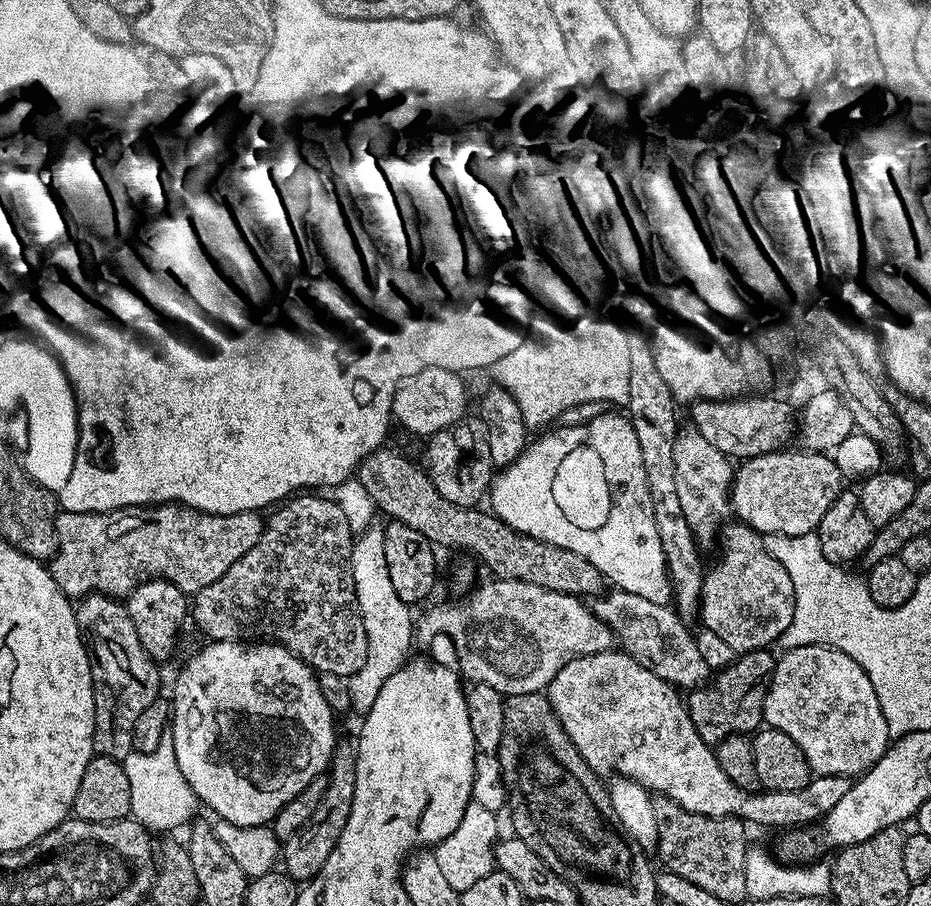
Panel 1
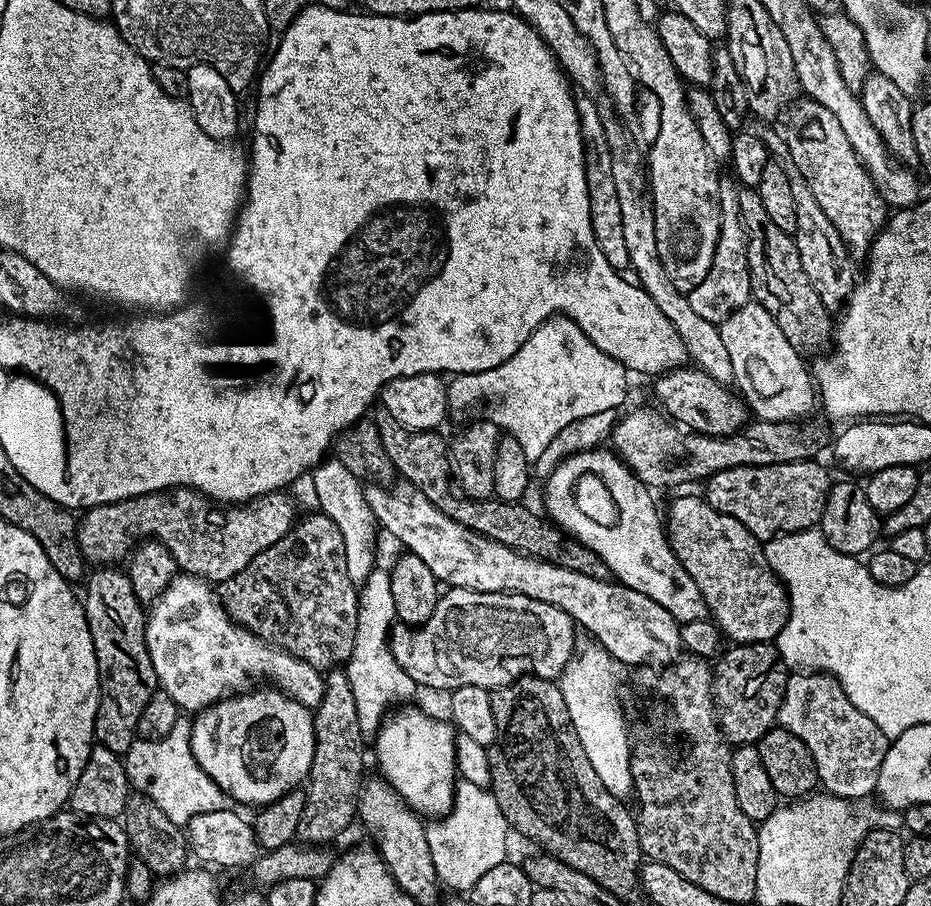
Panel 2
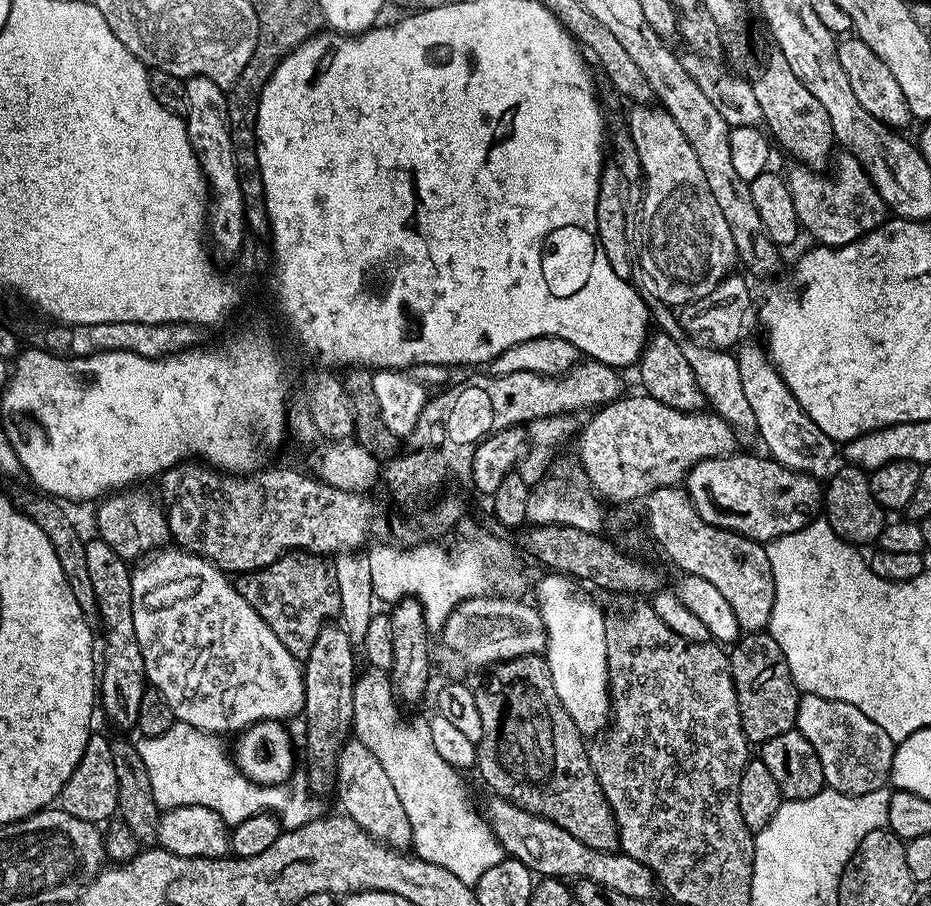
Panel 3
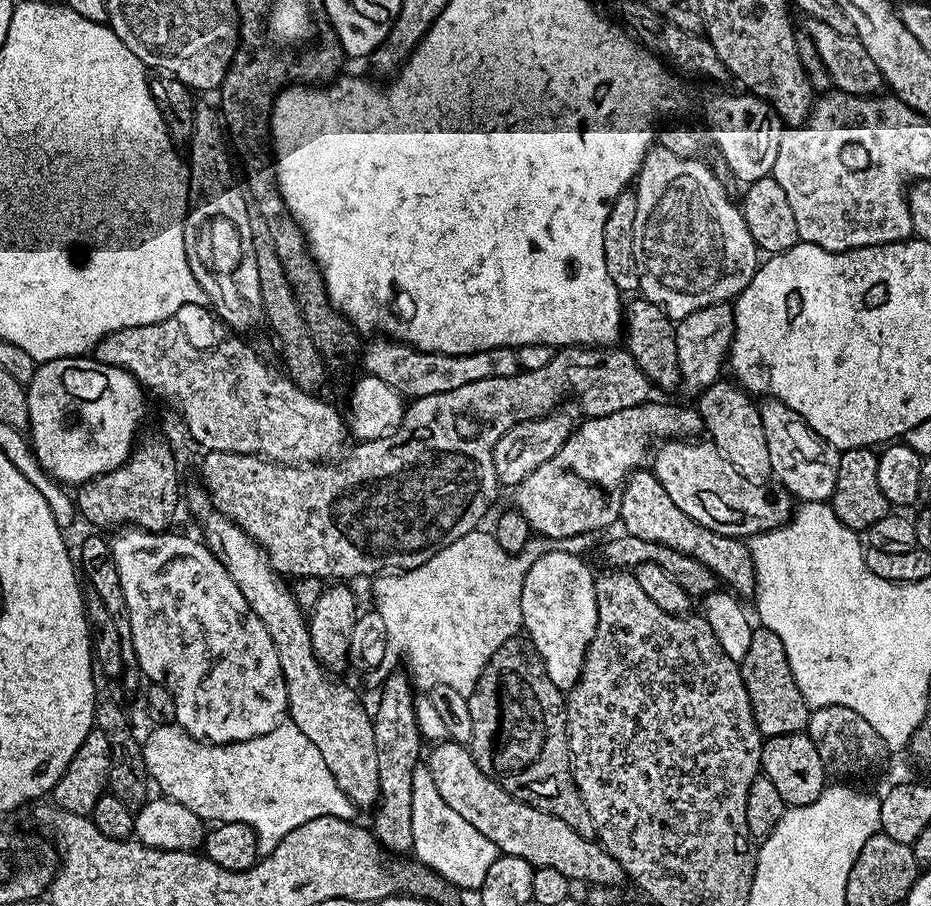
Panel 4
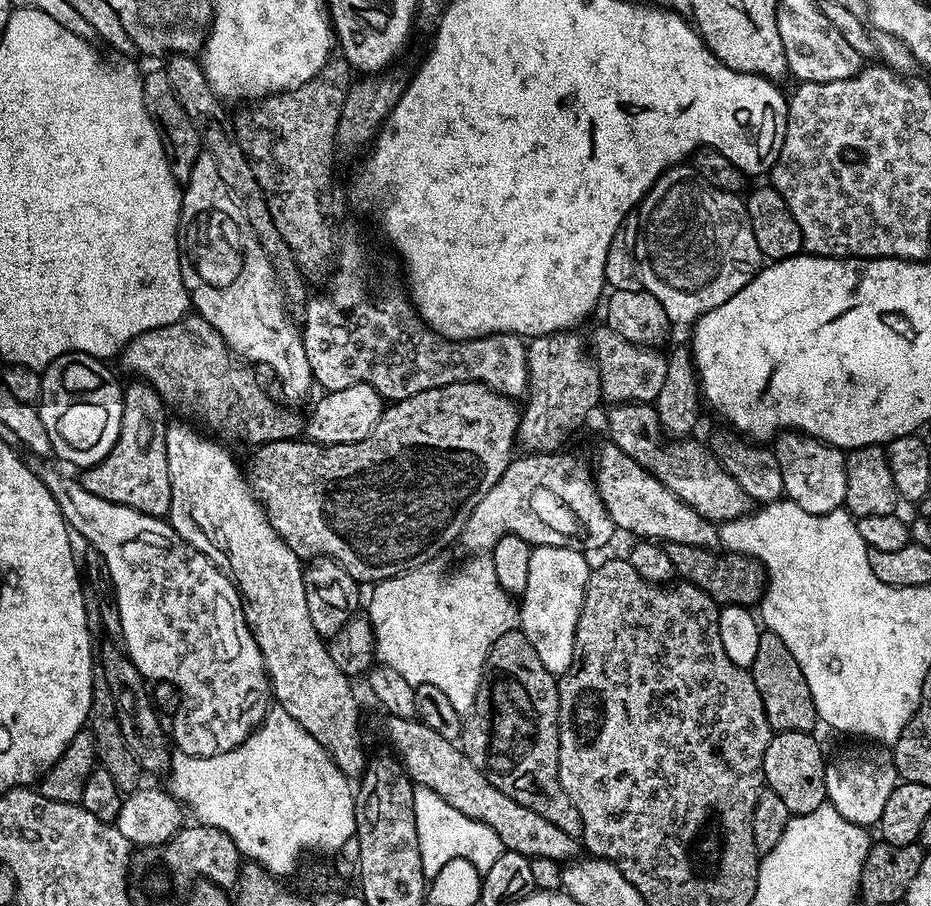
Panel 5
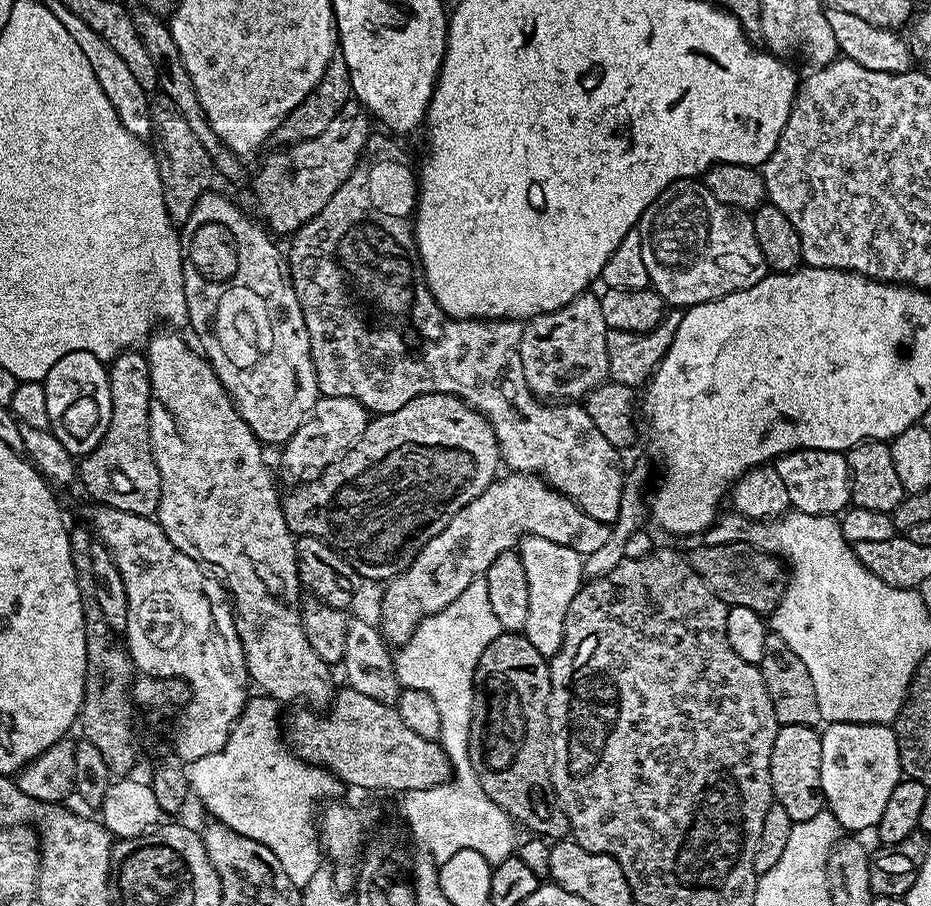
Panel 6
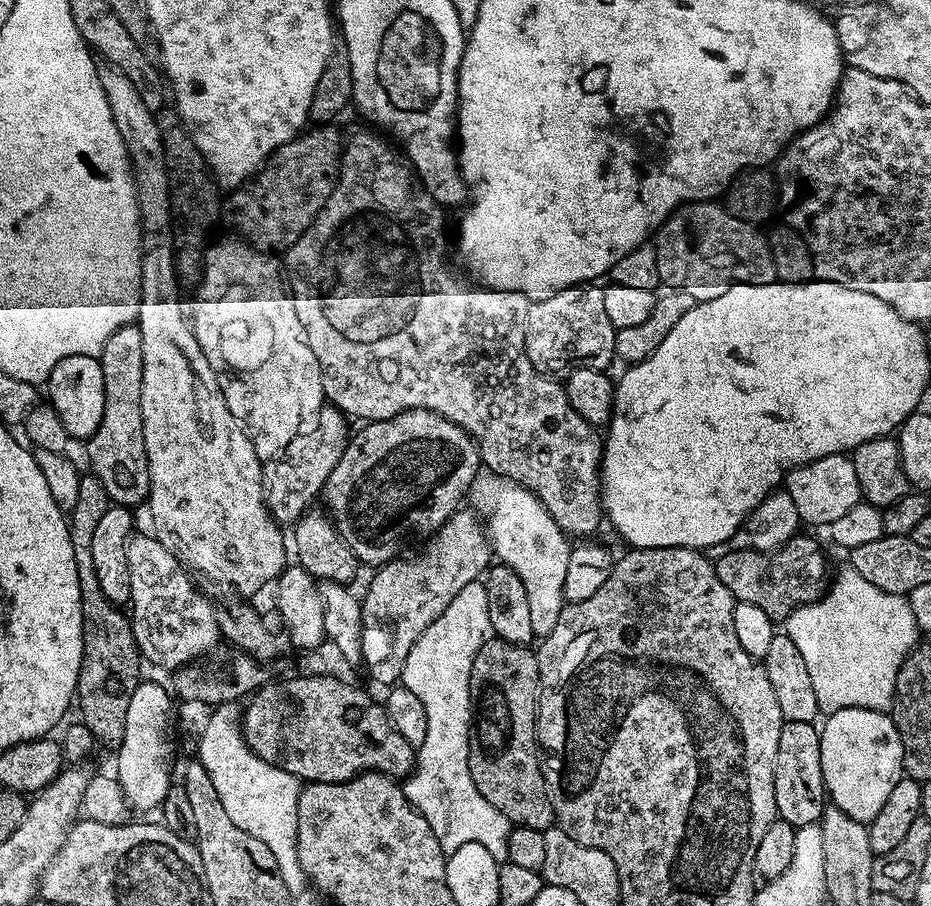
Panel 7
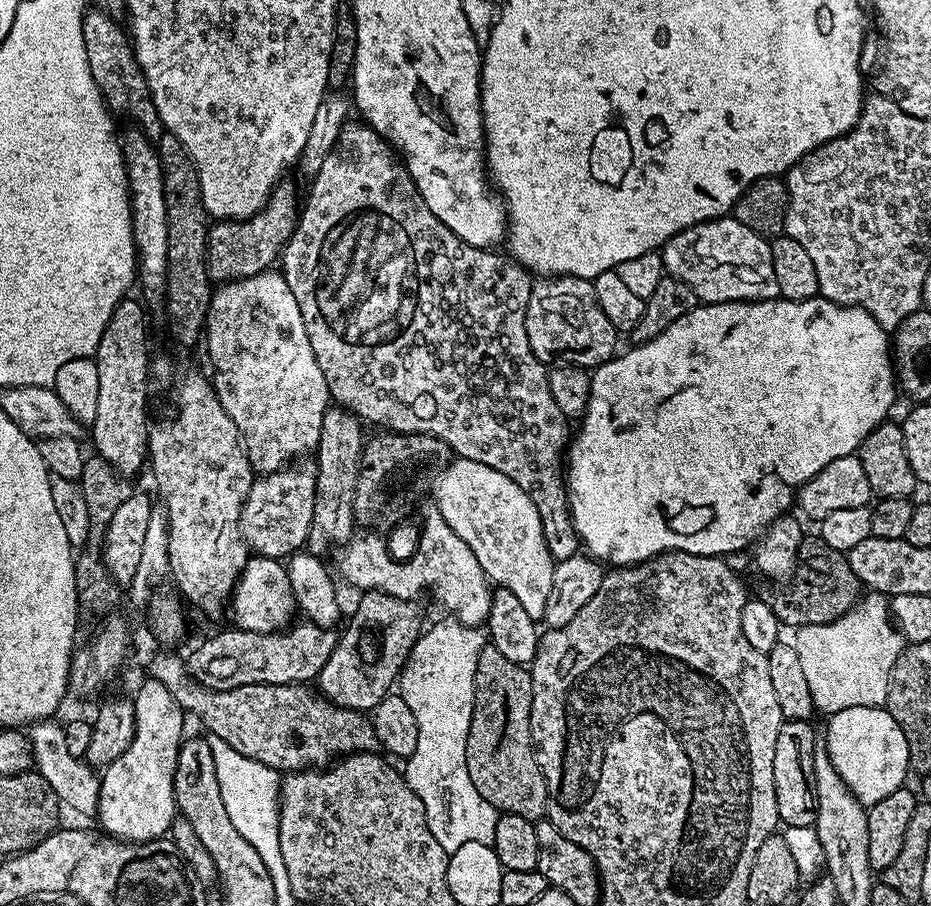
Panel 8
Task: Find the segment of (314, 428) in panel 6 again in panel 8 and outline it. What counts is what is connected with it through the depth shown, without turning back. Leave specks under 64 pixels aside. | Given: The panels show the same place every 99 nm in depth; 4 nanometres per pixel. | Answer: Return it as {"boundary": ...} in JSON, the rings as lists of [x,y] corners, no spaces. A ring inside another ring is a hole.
{"boundary":[[[296,462],[278,472],[253,479],[246,502],[240,508],[240,533],[257,556],[283,561],[308,543],[316,497],[315,463]]]}

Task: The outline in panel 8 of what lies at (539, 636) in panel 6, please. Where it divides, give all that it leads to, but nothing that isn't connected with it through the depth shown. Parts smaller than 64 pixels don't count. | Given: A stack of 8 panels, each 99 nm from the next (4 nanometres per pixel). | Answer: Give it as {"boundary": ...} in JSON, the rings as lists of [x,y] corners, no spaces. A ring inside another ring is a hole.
{"boundary":[[[453,459],[436,478],[435,507],[446,518],[450,530],[474,550],[478,566],[493,585],[517,595],[526,614],[534,621],[543,621],[557,561],[548,549],[538,506],[530,502],[518,482],[490,470],[490,466],[482,466],[482,462]]]}

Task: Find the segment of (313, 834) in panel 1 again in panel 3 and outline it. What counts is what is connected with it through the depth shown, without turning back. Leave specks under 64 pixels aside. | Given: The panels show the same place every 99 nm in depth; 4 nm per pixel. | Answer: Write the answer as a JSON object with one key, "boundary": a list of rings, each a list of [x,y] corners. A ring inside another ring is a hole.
{"boundary":[[[326,626],[318,634],[314,646],[310,650],[308,659],[303,661],[304,670],[304,711],[303,719],[308,719],[308,756],[316,765],[312,768],[312,780],[310,784],[313,789],[329,787],[333,779],[338,755],[338,744],[332,740],[344,742],[349,739],[352,729],[352,719],[354,718],[354,688],[358,677],[356,670],[357,649],[352,644],[343,626]]]}

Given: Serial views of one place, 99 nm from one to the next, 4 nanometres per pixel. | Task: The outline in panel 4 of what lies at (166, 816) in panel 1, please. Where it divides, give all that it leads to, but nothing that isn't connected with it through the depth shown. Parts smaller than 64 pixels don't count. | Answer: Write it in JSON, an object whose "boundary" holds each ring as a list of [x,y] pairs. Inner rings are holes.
{"boundary":[[[290,722],[276,724],[270,734],[233,744],[195,740],[177,723],[158,724],[151,730],[142,740],[151,783],[157,784],[167,799],[194,810],[205,822],[249,824],[256,831],[261,853],[272,852],[302,822],[323,816],[353,819],[354,806],[338,790],[318,746]]]}

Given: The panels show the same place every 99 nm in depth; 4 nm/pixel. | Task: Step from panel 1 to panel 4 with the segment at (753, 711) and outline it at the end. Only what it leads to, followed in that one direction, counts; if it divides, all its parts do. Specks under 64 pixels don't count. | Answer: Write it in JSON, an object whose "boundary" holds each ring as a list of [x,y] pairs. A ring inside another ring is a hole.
{"boundary":[[[763,626],[753,627],[750,650],[746,650],[746,658],[739,661],[739,665],[761,737],[794,734],[807,729],[810,709],[802,698],[802,690],[798,690],[798,682],[794,682],[794,674],[786,658],[786,646],[782,646],[782,638],[778,638],[774,630]]]}

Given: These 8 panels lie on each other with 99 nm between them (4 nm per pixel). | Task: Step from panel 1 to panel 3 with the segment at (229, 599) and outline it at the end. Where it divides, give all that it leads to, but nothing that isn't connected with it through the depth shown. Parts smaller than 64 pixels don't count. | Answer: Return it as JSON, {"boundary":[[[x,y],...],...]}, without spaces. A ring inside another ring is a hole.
{"boundary":[[[297,552],[281,556],[270,566],[241,575],[238,580],[246,602],[274,630],[278,642],[301,662],[308,659],[320,631],[340,616],[338,580],[333,565],[324,560],[320,554]]]}

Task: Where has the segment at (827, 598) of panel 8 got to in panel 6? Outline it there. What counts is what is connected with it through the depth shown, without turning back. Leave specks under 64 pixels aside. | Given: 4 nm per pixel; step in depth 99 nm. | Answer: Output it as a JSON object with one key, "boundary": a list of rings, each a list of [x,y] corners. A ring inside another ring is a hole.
{"boundary":[[[737,542],[734,544],[701,543],[701,548],[696,548],[686,556],[692,569],[707,582],[722,598],[722,602],[731,607],[746,606],[746,610],[754,610],[761,614],[770,614],[784,593],[786,583],[786,568],[779,556],[772,556],[752,544]]]}

